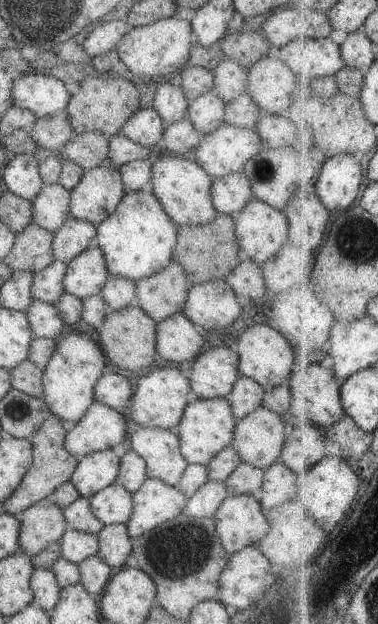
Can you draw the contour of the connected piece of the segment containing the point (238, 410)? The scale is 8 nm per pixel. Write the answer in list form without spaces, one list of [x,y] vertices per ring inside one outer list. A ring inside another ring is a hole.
[[[238,376],[232,384],[232,389],[222,397],[229,403],[234,418],[240,419],[260,406],[263,393],[264,388],[254,380]]]

